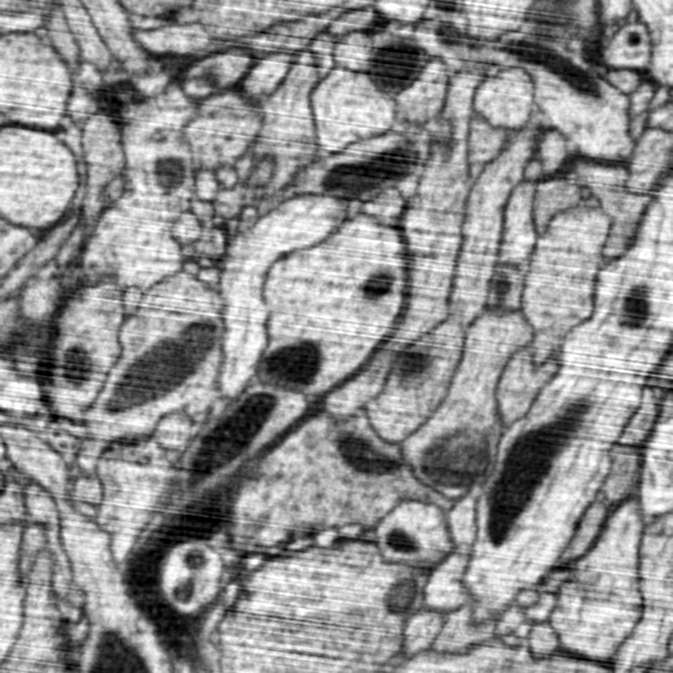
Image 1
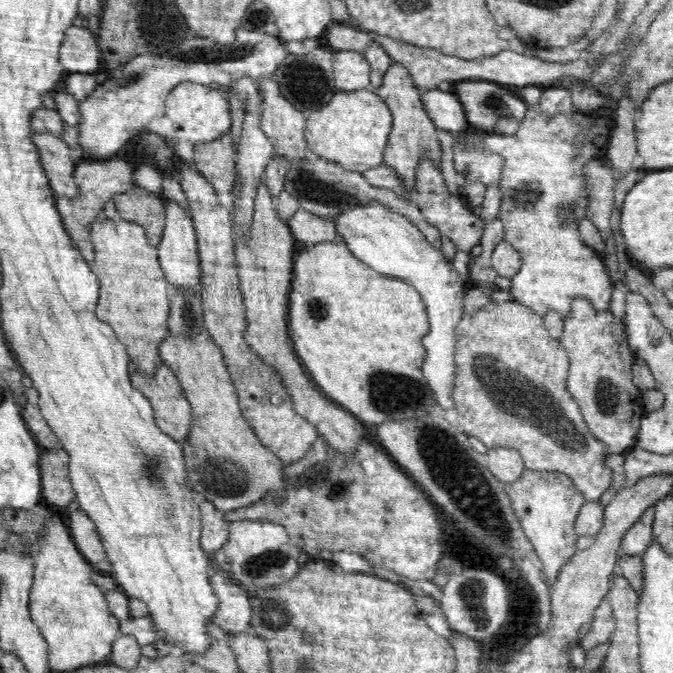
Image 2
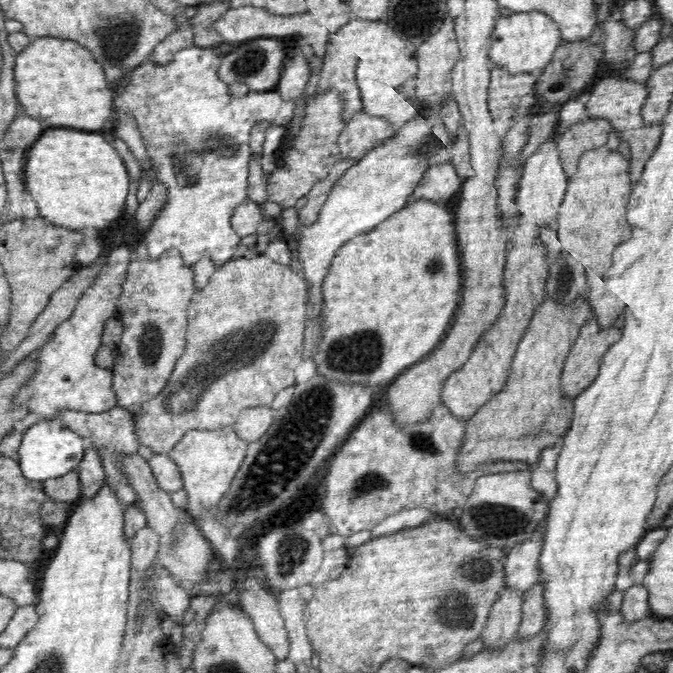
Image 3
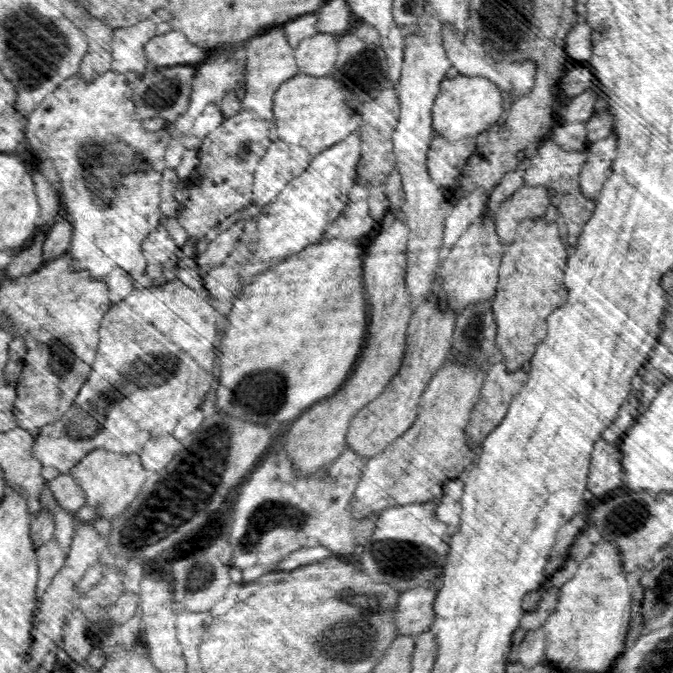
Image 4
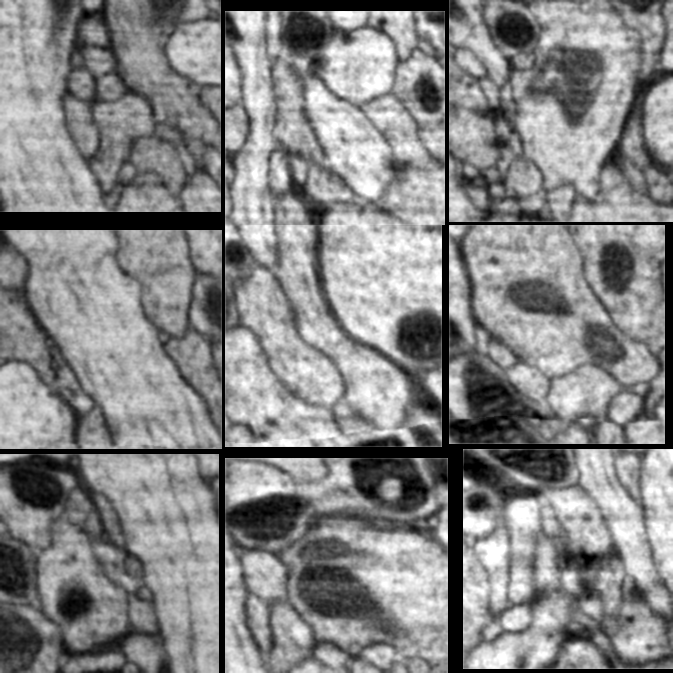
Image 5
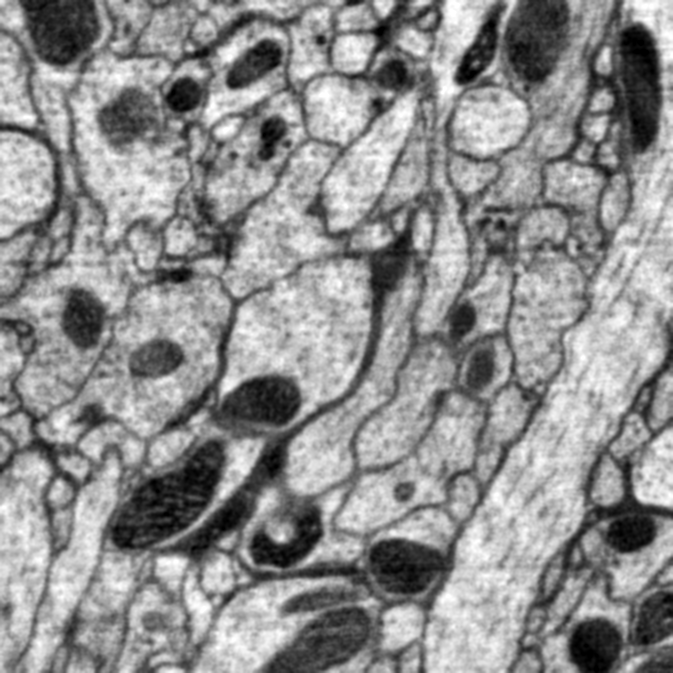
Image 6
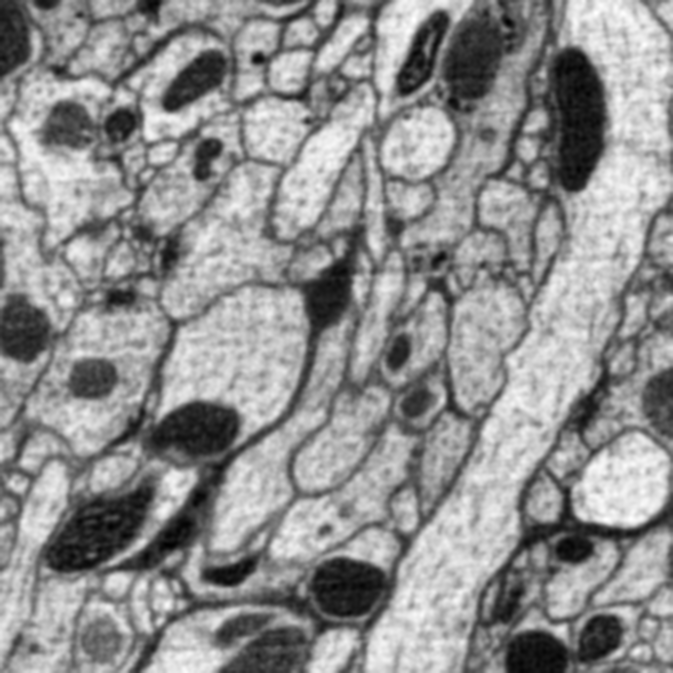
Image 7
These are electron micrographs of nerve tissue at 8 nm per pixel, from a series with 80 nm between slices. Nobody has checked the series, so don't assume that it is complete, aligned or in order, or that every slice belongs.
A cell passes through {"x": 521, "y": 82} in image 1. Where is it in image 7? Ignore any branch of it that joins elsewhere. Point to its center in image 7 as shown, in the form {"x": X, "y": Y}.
{"x": 423, "y": 140}

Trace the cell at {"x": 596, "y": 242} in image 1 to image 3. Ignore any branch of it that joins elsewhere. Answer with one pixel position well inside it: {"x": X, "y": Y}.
{"x": 591, "y": 220}

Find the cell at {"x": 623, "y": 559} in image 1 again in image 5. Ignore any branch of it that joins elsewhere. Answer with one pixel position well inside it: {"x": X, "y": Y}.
{"x": 90, "y": 610}

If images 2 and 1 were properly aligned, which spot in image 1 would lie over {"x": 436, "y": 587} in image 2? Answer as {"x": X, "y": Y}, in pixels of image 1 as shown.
{"x": 234, "y": 561}

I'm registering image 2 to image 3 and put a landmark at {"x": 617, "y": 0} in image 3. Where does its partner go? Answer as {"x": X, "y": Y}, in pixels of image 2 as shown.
{"x": 104, "y": 79}

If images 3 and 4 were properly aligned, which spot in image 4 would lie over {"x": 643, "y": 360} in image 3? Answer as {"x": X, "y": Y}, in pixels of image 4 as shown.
{"x": 552, "y": 400}

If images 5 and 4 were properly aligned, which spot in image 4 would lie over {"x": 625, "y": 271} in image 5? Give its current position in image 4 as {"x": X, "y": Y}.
{"x": 55, "y": 352}

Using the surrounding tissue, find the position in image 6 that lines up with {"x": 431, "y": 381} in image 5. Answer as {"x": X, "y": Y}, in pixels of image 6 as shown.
{"x": 269, "y": 438}

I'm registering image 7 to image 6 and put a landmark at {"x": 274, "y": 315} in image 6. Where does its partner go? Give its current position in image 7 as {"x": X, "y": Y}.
{"x": 215, "y": 335}

